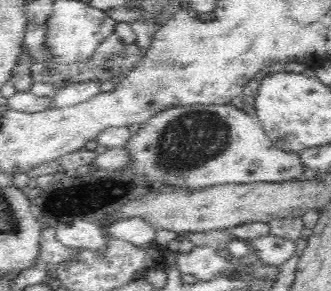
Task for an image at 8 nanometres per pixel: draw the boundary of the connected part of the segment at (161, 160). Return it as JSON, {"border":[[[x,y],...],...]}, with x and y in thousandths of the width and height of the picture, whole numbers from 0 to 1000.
{"border":[[[704,354],[634,361],[556,361],[505,375],[456,402],[387,488],[384,512],[402,519],[402,564],[390,581],[441,595],[453,625],[502,625],[514,643],[622,646],[668,632],[798,629],[867,632],[924,629],[909,529],[864,526],[810,478],[795,423],[773,388],[752,395],[731,368]]]}

